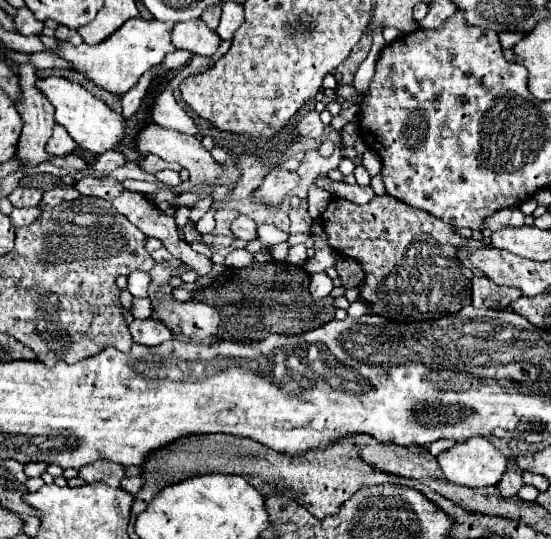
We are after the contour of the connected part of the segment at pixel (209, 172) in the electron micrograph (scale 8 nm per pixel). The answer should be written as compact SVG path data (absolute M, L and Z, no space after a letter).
M147 125L139 137L137 137L137 151L147 155L147 153L153 153L157 157L161 157L163 161L169 161L169 163L179 163L183 169L189 171L189 179L182 182L181 185L177 185L177 191L189 192L193 187L201 187L201 185L211 185L217 177L223 175L223 165L217 163L211 155L211 151L207 151L201 143L201 139L197 139L195 135L187 135L187 133L181 133L181 131L173 131L173 129L163 129L159 125Z

